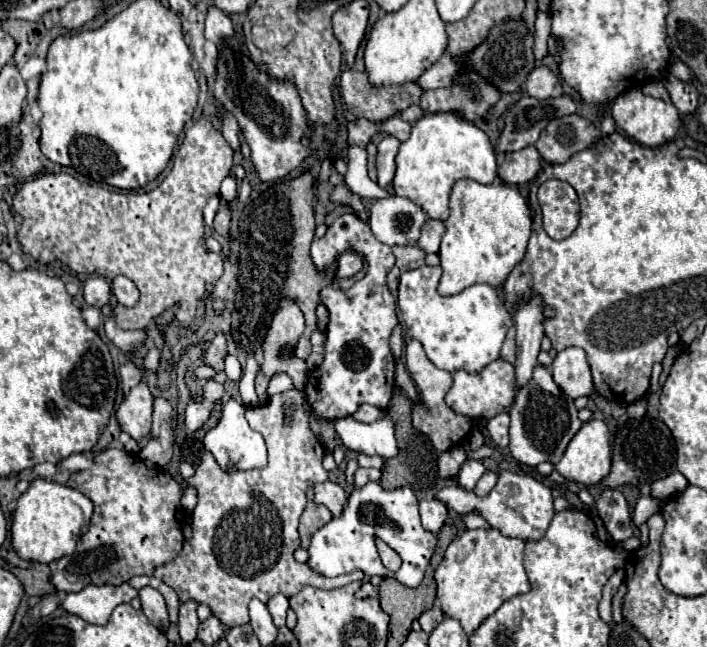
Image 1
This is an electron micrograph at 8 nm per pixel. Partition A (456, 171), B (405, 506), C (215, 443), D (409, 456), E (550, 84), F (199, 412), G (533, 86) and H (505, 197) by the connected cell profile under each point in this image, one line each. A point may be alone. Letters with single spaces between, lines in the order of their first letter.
A
B
C
D
E G
F
H

